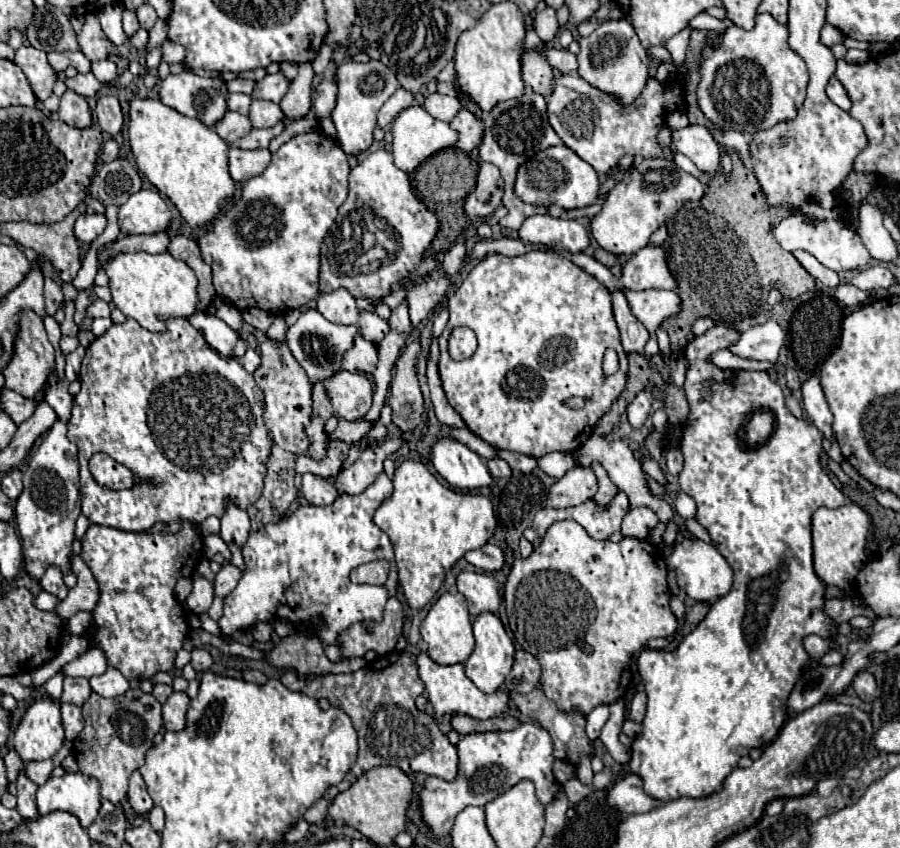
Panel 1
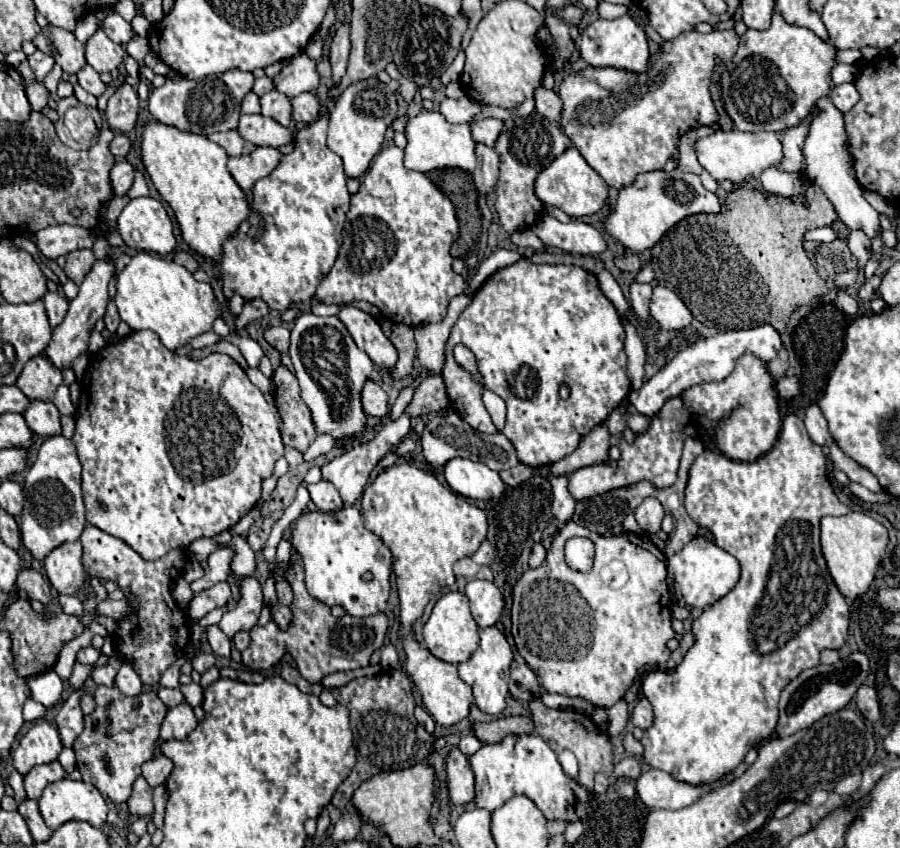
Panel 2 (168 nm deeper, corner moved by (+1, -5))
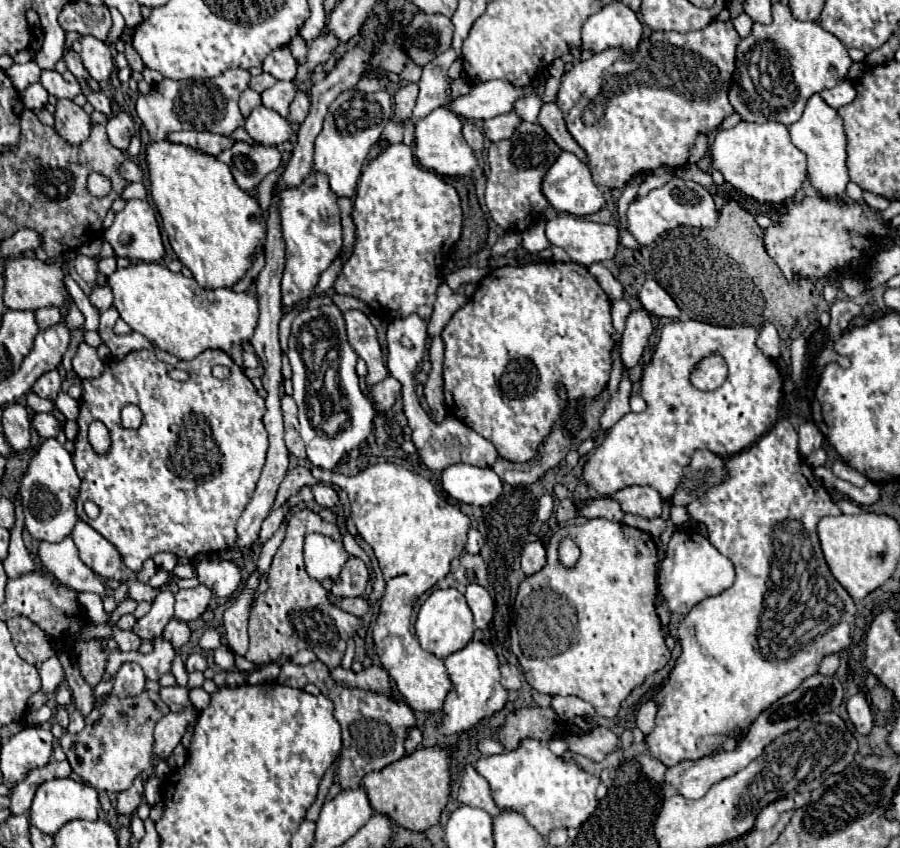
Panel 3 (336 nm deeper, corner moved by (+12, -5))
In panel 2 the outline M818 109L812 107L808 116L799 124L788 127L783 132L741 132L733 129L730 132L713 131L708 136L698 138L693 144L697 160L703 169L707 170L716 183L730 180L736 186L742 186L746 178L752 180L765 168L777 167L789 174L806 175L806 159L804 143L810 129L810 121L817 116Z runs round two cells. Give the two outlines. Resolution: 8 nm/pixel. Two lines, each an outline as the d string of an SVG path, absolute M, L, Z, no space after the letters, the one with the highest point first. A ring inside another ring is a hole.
M812 107L808 116L804 120L801 120L799 124L788 127L788 129L778 133L782 145L783 157L781 162L777 164L777 168L780 168L782 172L806 175L806 159L803 148L809 133L810 121L817 114L818 109Z
M713 131L708 136L698 138L693 146L700 166L712 175L716 183L730 180L736 186L746 183L742 182L746 178L752 180L765 168L777 167L783 157L778 133L774 132Z

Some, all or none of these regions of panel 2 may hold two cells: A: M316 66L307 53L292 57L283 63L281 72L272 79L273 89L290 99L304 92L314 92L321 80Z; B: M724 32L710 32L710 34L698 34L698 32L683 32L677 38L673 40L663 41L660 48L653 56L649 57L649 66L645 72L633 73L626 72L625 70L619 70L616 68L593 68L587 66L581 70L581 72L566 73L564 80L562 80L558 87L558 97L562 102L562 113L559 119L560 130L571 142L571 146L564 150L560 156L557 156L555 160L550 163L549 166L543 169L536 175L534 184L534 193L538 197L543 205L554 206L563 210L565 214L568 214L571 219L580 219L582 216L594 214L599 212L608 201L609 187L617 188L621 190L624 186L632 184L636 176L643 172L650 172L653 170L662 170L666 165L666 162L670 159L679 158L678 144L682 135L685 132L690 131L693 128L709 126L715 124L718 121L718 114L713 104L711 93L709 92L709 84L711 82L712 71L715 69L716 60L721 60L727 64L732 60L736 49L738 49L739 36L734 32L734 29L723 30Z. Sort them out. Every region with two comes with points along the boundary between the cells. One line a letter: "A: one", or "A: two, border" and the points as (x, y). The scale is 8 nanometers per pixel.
A: one
B: two, border (571, 145), (575, 147), (581, 157), (609, 186)

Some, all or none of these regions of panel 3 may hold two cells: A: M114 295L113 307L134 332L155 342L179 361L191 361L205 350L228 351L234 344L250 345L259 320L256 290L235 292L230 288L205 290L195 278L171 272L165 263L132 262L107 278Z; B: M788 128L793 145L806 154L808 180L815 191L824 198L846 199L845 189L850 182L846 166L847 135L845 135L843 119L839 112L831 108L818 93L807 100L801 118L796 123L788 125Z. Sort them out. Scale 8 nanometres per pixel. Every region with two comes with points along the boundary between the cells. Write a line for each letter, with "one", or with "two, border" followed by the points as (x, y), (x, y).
A: one
B: one

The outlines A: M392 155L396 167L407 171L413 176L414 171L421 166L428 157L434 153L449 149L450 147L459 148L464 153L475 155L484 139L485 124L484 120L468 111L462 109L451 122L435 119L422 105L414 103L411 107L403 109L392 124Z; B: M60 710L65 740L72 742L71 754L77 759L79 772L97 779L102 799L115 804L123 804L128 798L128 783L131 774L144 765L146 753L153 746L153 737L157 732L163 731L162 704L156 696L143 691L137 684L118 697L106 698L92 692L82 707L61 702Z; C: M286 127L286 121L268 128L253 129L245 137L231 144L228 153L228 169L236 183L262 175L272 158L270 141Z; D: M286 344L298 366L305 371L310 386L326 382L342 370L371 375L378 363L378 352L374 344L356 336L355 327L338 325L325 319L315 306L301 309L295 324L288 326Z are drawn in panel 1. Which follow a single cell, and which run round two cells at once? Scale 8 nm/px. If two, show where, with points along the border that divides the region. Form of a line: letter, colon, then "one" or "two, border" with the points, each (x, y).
A: two, border (450, 122), (450, 126), (457, 134), (456, 147)
B: two, border (82, 707), (83, 725), (72, 741)
C: two, border (231, 145), (246, 149), (267, 148)
D: two, border (355, 335), (352, 346), (343, 355), (342, 365), (344, 369)

